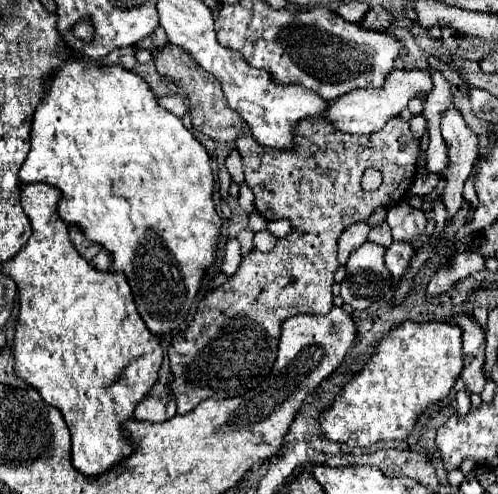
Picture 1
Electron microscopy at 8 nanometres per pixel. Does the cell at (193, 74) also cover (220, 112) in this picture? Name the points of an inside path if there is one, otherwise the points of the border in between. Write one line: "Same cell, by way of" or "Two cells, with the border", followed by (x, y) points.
Same cell, by way of (207, 104), (216, 117)

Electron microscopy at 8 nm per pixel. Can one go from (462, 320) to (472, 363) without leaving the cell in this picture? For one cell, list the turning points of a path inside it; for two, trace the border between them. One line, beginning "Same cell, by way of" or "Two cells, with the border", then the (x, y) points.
Same cell, by way of (476, 338), (475, 351), (480, 356), (478, 363)

